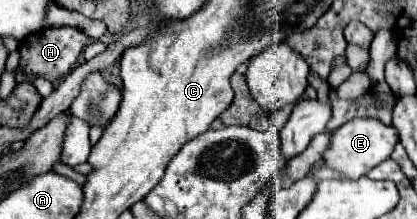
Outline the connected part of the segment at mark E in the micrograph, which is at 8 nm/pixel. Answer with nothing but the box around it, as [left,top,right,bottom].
[322,118,398,180]

